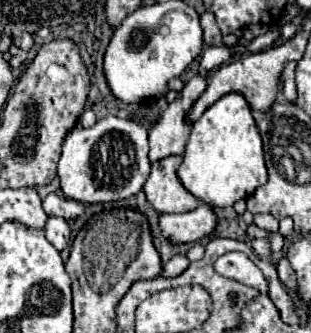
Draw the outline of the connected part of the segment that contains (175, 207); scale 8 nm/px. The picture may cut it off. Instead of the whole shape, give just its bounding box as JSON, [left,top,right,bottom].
[144,156,200,214]

